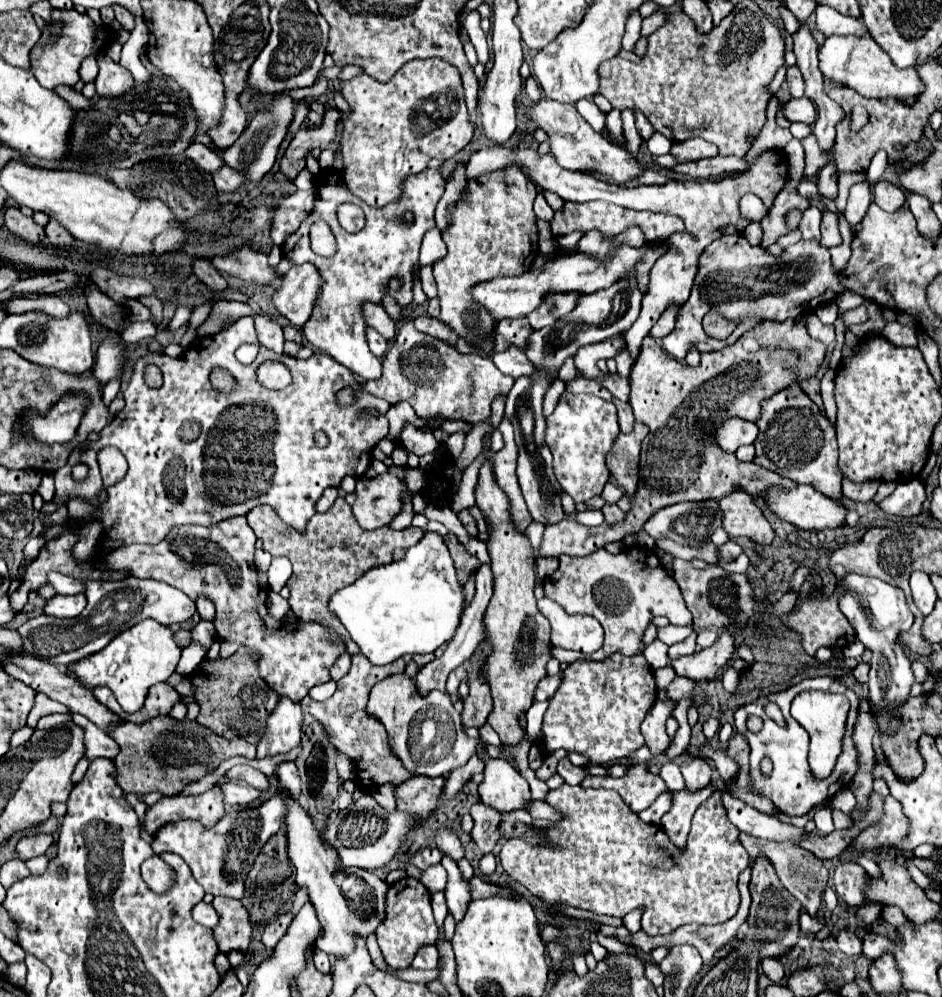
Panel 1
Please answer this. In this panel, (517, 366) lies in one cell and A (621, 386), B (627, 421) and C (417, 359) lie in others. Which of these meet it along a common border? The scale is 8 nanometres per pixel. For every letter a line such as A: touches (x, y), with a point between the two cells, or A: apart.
A: apart
B: apart
C: touches (500, 370)

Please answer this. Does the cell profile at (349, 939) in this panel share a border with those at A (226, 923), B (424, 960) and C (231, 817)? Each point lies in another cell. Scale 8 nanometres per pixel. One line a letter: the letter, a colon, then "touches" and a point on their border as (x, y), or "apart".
A: apart
B: apart
C: touches (287, 806)

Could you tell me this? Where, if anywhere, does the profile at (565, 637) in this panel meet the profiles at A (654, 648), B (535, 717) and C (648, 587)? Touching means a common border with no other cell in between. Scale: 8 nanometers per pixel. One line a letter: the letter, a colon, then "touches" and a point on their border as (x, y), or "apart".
A: apart
B: apart
C: touches (578, 614)

